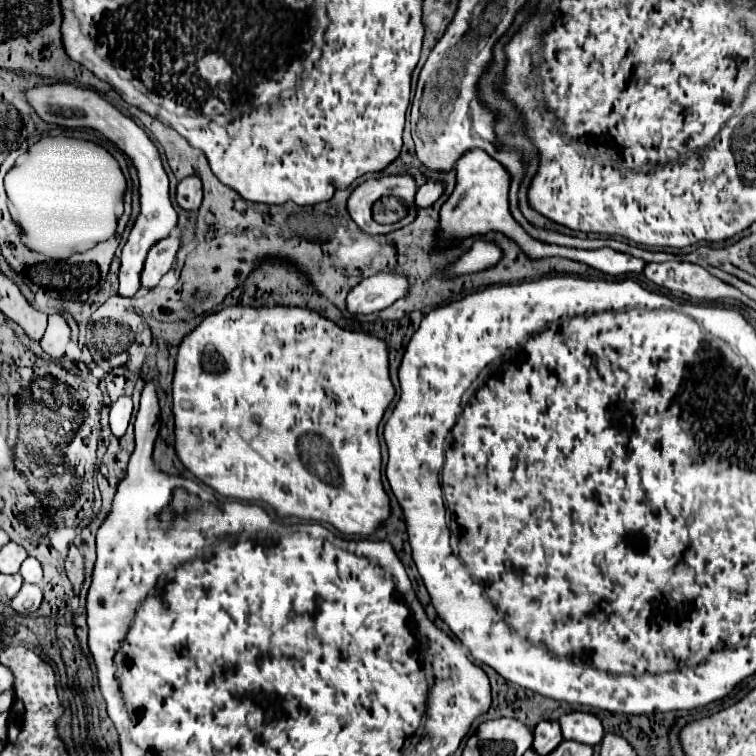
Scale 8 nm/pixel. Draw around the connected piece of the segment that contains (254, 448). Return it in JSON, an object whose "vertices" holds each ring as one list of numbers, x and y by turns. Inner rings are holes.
{"vertices":[[230,305,222,311,206,315,200,325,188,333,178,349,176,373,174,373,174,449,182,465,194,473,198,481,212,487,216,493,242,501,264,501,268,503,278,517,298,517,302,521,330,523,342,535,360,535,370,537,376,533,384,521,390,517,390,497,384,491,380,481,380,441,378,441,378,423,388,409,388,403,394,399,394,387,390,381,388,365,390,347,384,339,374,337,364,331,348,331,338,327,334,321,324,315,292,305,276,307,248,307,248,305]]}

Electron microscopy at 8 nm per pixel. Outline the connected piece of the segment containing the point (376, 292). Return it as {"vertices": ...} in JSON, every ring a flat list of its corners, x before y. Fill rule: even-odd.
{"vertices":[[376,273,362,279,346,299,350,313,378,313,410,293,410,281,400,273]]}

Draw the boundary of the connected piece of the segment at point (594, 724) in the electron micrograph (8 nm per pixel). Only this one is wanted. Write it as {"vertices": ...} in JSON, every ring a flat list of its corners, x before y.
{"vertices":[[572,711,572,713,562,715,558,721,562,727,564,739,586,743,586,745,598,745,604,737,604,727,600,719,592,713]]}

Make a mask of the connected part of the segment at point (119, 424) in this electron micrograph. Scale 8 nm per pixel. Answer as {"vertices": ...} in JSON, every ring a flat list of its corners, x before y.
{"vertices":[[122,395,112,407,110,407,110,427,116,437,122,437,126,433,126,427,132,417,132,397]]}

